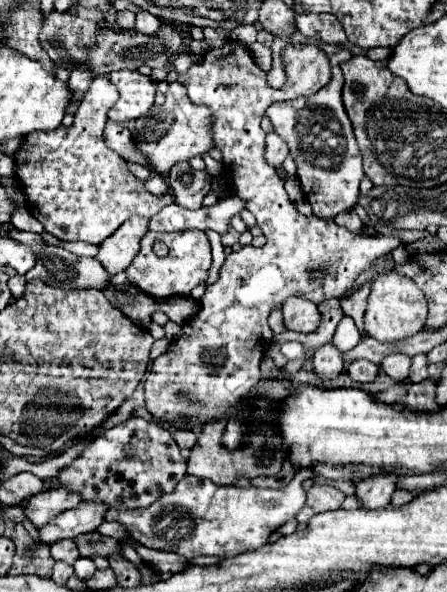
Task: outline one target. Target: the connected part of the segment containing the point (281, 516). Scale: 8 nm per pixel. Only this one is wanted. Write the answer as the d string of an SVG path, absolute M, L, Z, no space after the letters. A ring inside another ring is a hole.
M304 469L294 475L286 489L242 489L236 485L220 487L210 479L198 479L188 475L178 481L172 493L166 493L150 507L128 511L110 509L104 521L120 523L132 539L152 549L174 551L188 559L196 555L214 555L220 559L228 559L246 551L260 549L278 527L294 519L306 501L302 481L312 477L314 475L310 473L310 469Z

